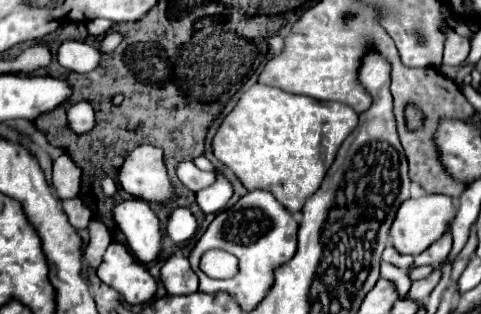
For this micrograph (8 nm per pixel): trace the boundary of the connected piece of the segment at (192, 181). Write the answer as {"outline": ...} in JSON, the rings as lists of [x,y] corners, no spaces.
{"outline":[[[180,162],[178,164],[178,178],[192,192],[198,192],[198,190],[202,190],[202,188],[206,188],[206,186],[210,186],[214,182],[214,176],[210,172],[198,170],[194,166],[194,162]]]}

